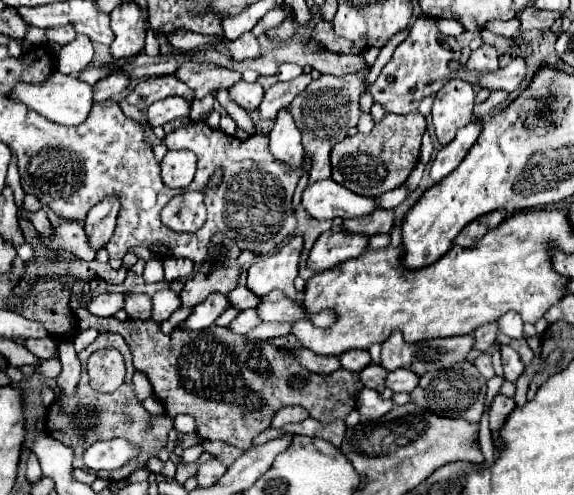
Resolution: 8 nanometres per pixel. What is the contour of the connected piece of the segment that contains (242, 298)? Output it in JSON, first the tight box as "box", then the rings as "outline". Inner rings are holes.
{"box":[227,274,257,310],"outline":[[[241,274],[239,278],[239,284],[237,288],[233,288],[229,294],[227,294],[229,302],[231,302],[231,308],[237,308],[237,310],[245,310],[245,308],[255,308],[257,306],[257,296],[253,296],[247,288],[245,288],[245,274]]]}

